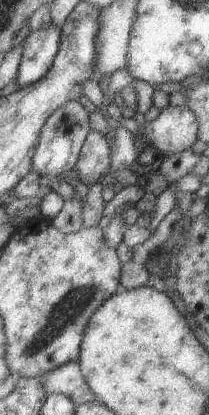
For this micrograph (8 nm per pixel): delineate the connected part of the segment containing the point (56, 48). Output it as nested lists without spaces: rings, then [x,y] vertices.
[[[53,22],[30,33],[23,44],[22,61],[16,76],[19,88],[27,88],[47,76],[60,52],[61,38],[62,28]]]

